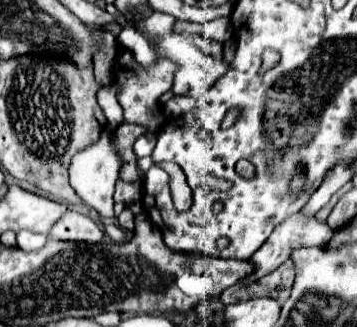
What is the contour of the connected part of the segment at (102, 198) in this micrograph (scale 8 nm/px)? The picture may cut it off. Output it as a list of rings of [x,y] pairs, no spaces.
[[[105,130],[99,136],[99,140],[95,140],[85,150],[81,150],[73,156],[73,162],[71,162],[71,168],[69,168],[71,186],[75,188],[79,198],[87,206],[95,208],[103,218],[113,218],[113,186],[119,178],[121,166],[123,166],[123,160],[119,156],[117,148],[115,148],[115,140],[113,140],[113,134],[109,130]]]

